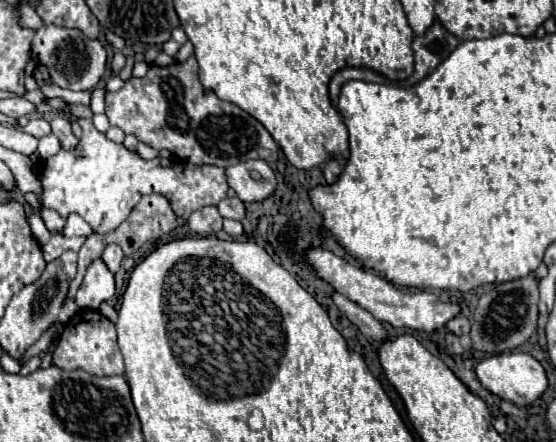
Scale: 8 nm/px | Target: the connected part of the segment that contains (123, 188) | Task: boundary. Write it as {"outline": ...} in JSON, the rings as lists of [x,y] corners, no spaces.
{"outline":[[[82,119],[82,137],[74,149],[60,149],[54,157],[44,159],[38,173],[42,181],[40,195],[24,193],[24,201],[32,211],[54,209],[62,217],[78,213],[96,233],[114,231],[140,201],[142,195],[160,193],[170,199],[176,215],[188,219],[192,211],[206,205],[218,205],[226,197],[228,183],[222,167],[214,165],[174,165],[160,167],[158,159],[144,161],[136,153],[130,153],[124,145],[106,139],[90,119]]]}

